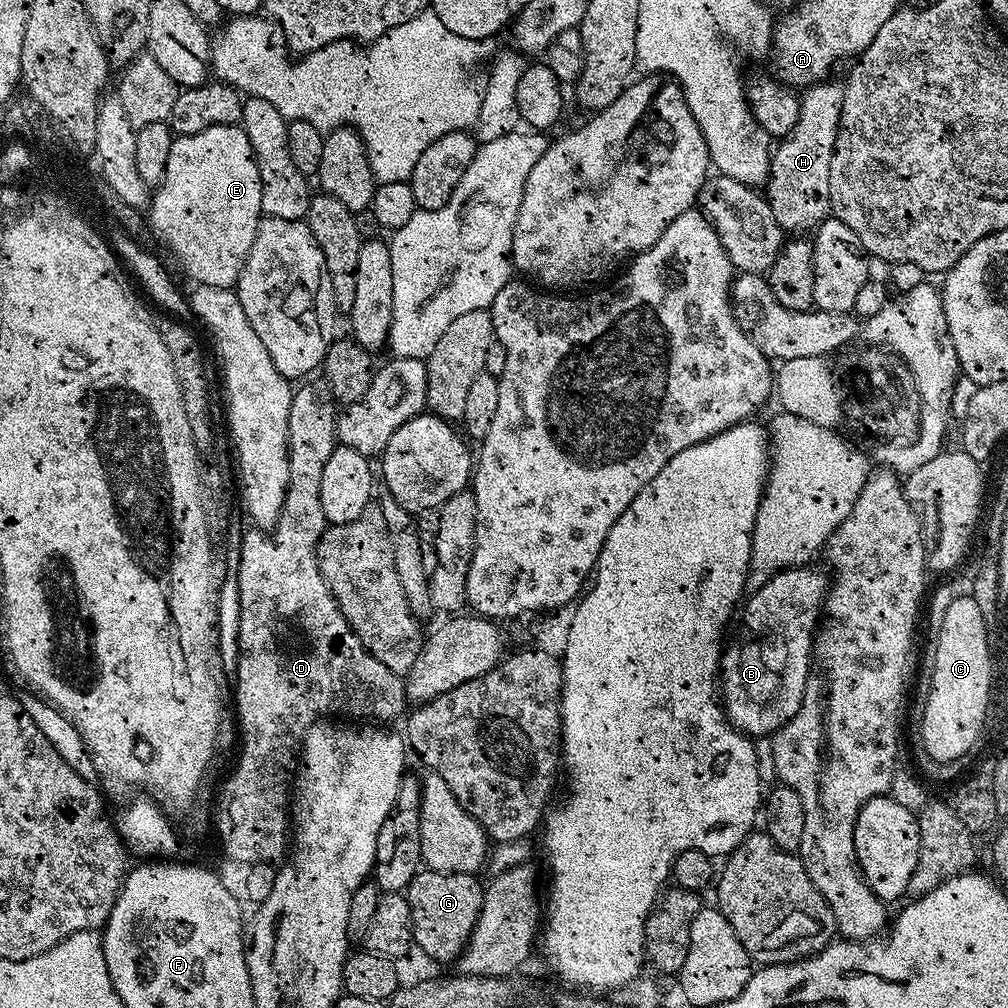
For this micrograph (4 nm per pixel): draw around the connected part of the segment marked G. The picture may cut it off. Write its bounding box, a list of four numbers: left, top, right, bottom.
[406,870,485,960]

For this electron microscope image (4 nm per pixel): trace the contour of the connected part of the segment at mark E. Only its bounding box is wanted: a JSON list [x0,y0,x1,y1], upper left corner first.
[146,124,262,288]

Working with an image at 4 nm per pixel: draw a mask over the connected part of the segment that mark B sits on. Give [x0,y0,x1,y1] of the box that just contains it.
[718,566,830,737]

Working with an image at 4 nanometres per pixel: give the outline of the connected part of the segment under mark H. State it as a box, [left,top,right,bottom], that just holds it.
[766,80,844,234]

